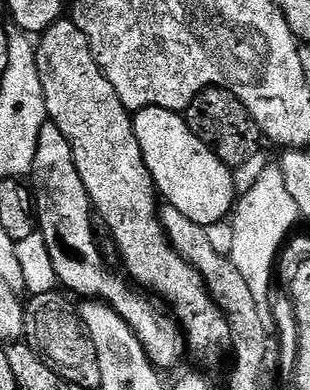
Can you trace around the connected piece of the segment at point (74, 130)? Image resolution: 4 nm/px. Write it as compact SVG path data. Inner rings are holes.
M62 19L40 34L35 48L48 120L57 125L59 131L63 131L63 135L67 135L67 143L71 143L71 155L75 155L79 179L83 179L84 189L88 193L92 208L103 216L109 226L112 242L115 243L128 271L126 274L134 284L150 291L160 300L165 299L171 305L176 315L174 318L185 334L186 344L191 353L194 352L209 365L217 364L219 347L230 342L229 321L208 293L205 280L174 251L161 226L156 185L151 179L151 171L147 171L139 139L135 139L130 110L123 107L115 87L111 87L108 79L101 74L101 69L95 63L93 53L89 49L87 35L83 35L83 31L79 31L79 27L71 19Z

